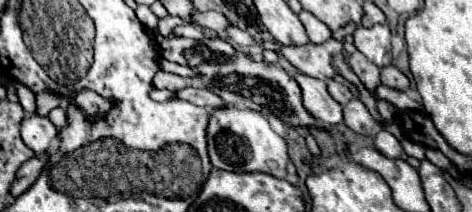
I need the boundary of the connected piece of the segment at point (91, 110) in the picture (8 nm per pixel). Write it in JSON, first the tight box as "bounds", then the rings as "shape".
{"bounds":[75,91,111,121],"shape":[[[83,91],[83,93],[79,93],[77,97],[75,97],[75,103],[87,113],[87,117],[91,119],[91,121],[97,121],[101,115],[105,115],[107,111],[109,111],[109,107],[111,107],[111,103],[107,101],[107,99],[103,99],[103,97],[99,97],[97,93],[93,93],[93,91]]]}

